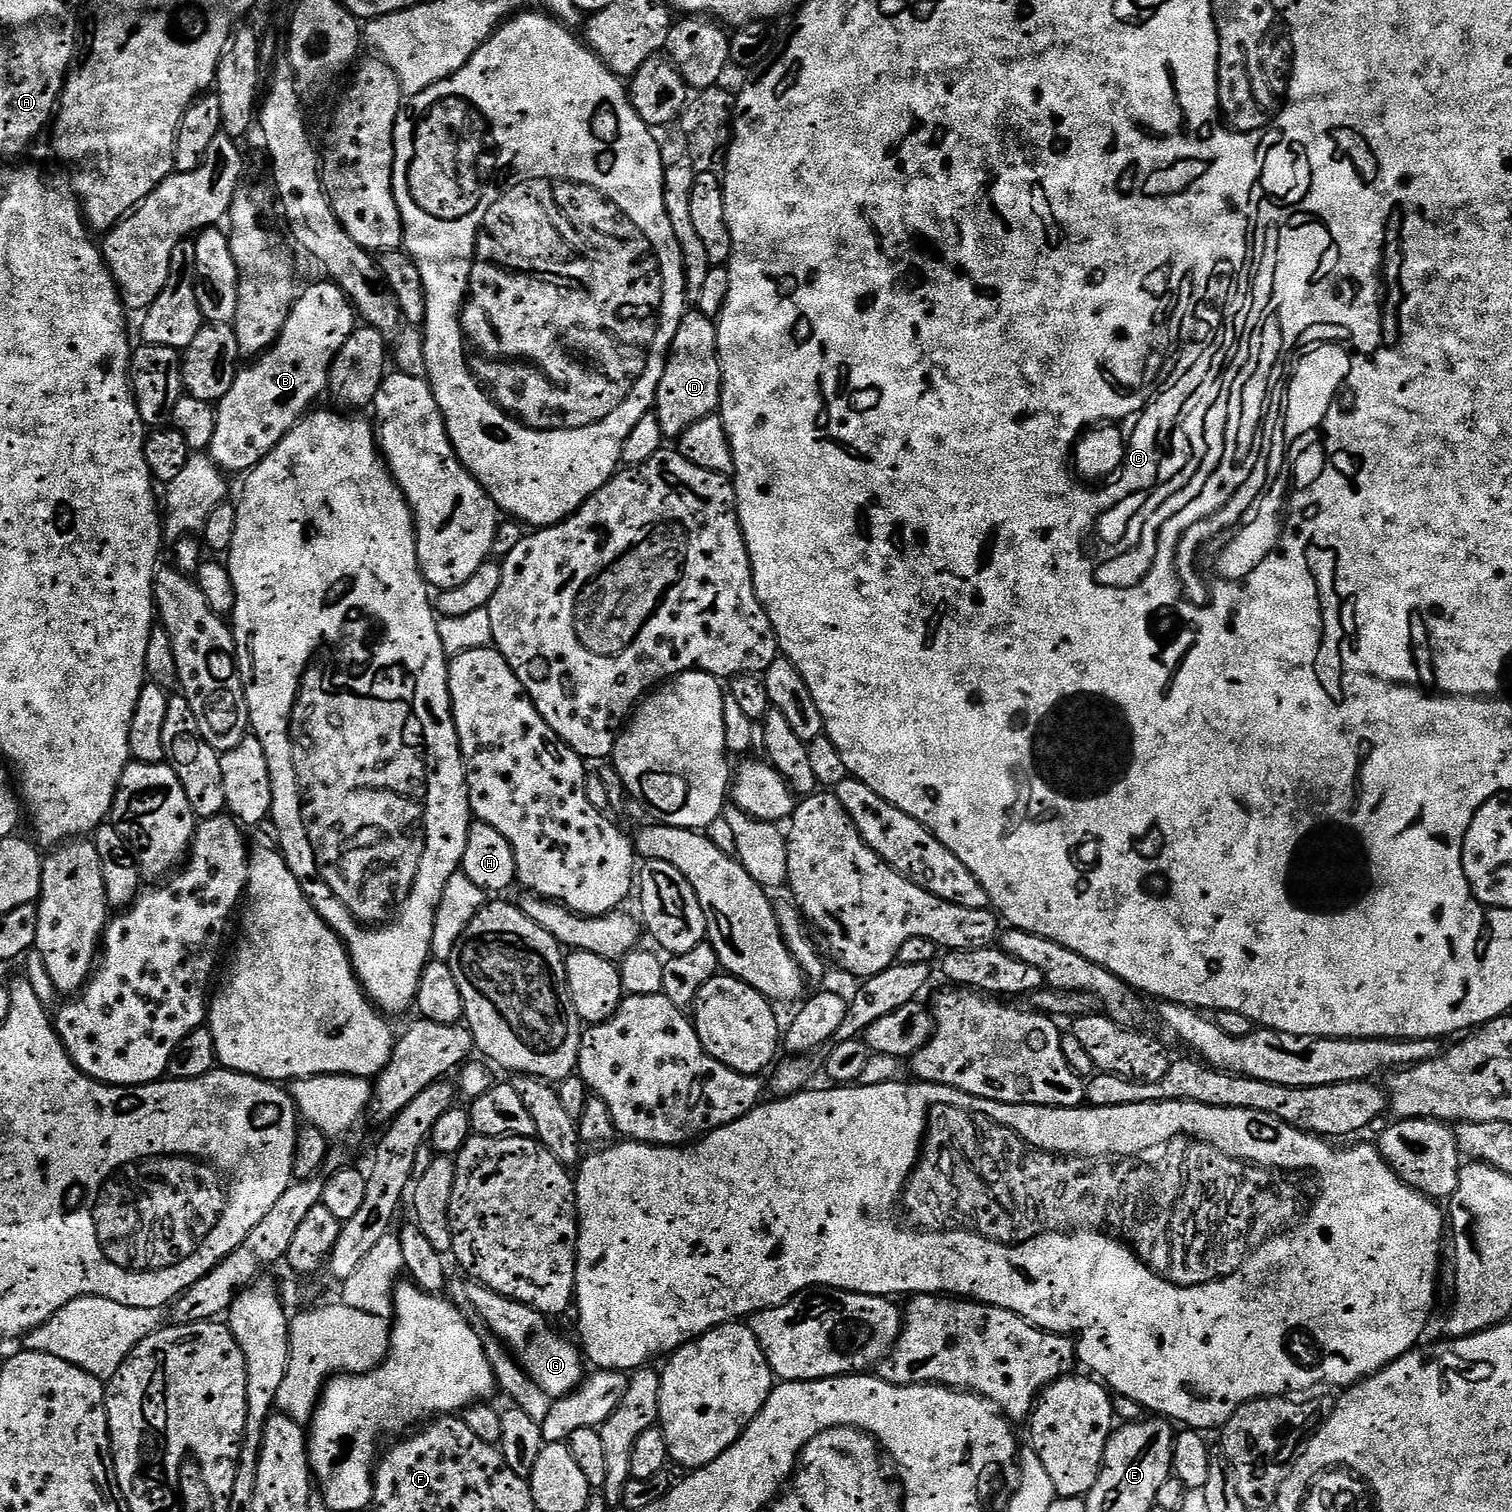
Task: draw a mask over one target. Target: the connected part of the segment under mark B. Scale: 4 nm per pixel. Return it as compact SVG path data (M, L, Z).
M321 279L321 284L312 284L308 289L297 295L294 306L290 310L290 318L286 318L286 326L280 331L276 343L259 358L253 359L252 364L241 367L236 373L230 390L215 405L216 425L214 438L210 449L210 459L216 467L225 474L240 472L247 474L262 462L286 438L286 434L295 424L304 419L312 404L320 395L325 395L328 387L328 373L332 371L332 363L342 350L344 343L358 327L356 310L348 295L332 283L331 280Z

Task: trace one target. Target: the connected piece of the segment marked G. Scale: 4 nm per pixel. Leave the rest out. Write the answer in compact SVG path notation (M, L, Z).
M474 1279L467 1281L468 1285L464 1288L464 1296L472 1303L474 1311L480 1315L480 1320L489 1328L491 1335L499 1340L501 1344L507 1346L514 1353L524 1372L546 1394L553 1400L569 1396L570 1393L581 1387L586 1364L585 1357L581 1349L575 1343L563 1340L558 1333L552 1332L549 1317L543 1312L535 1312L533 1308L528 1308L520 1304L517 1300L506 1298L490 1286Z

